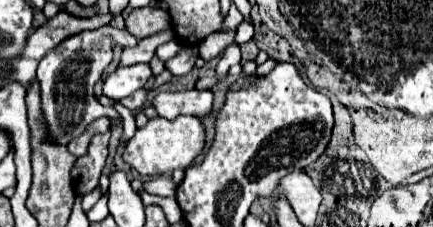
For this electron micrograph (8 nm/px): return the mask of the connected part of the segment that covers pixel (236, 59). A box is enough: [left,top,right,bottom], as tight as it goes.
[216,42,241,75]

